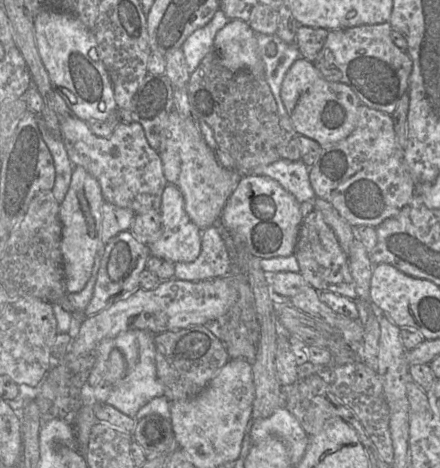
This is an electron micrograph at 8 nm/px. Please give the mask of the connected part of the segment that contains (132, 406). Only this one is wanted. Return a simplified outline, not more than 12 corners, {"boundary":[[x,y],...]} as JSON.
{"boundary":[[128,330],[102,339],[86,382],[100,383],[113,349],[126,376],[105,404],[131,418],[164,396],[155,333]]}

